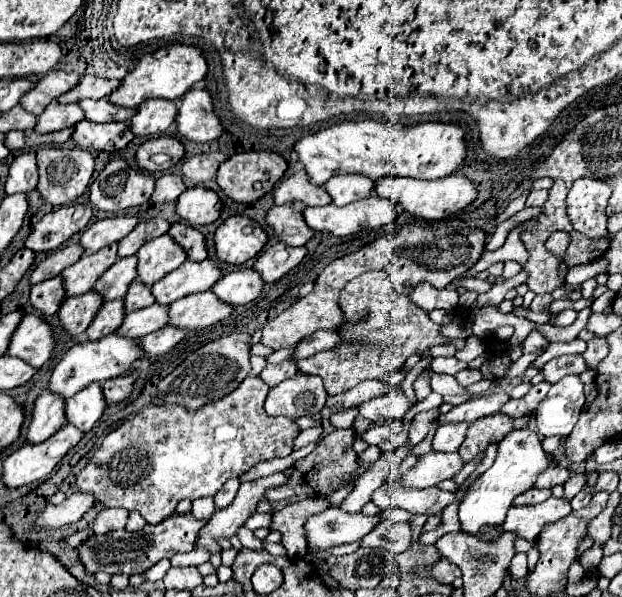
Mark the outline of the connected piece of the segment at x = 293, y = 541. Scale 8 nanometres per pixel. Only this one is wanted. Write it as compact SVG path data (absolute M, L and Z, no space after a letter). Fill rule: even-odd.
M303 499L297 503L289 503L273 513L269 529L281 533L281 543L287 549L289 557L301 557L301 559L305 557L307 545L305 545L303 525L307 517L321 513L327 507L329 507L327 499Z

